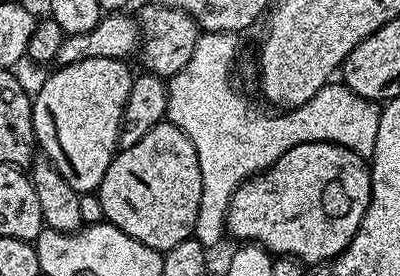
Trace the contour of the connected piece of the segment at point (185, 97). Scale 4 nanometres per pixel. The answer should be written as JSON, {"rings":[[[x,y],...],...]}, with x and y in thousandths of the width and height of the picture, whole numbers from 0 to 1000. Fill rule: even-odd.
{"rings":[[[503,116],[495,159],[485,170],[465,243],[445,257],[445,272],[418,283],[420,315],[420,417],[418,435],[475,518],[485,518],[485,547],[495,562],[495,620],[505,620],[505,721],[495,736],[495,793],[480,826],[480,859],[515,909],[565,859],[565,804],[570,797],[570,739],[585,692],[620,645],[658,627],[725,533],[745,533],[755,518],[835,518],[885,547],[898,569],[928,572],[935,518],[945,518],[945,446],[950,442],[953,384],[943,370],[915,359],[858,301],[823,301],[798,322],[765,373],[728,402],[703,406],[703,424],[668,424],[640,395],[620,384],[620,366],[590,326],[580,297],[580,246],[590,236],[590,203],[600,192],[603,138],[585,120]]]}

